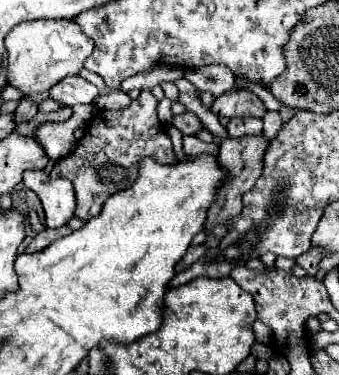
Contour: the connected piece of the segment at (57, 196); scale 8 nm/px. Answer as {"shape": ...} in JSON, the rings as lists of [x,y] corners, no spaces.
{"shape":[[[46,170],[24,174],[24,186],[30,188],[42,202],[46,212],[46,226],[60,228],[74,216],[74,188],[66,178],[50,178]]]}

